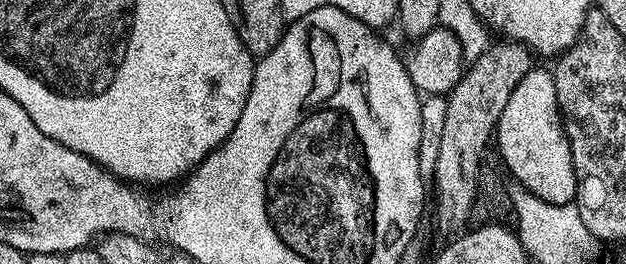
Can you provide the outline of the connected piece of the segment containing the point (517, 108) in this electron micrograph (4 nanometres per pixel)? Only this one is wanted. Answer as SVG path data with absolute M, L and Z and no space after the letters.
M534 66L515 85L495 128L497 151L512 178L535 197L555 204L571 203L577 197L577 178L571 157L571 145L557 107L552 70Z

